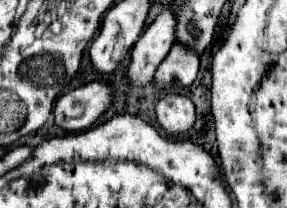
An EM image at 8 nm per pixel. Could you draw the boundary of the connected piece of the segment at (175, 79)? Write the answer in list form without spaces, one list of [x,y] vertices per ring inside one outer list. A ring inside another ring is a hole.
[[[175,43],[155,73],[155,87],[157,91],[165,91],[171,87],[185,89],[195,81],[197,71],[199,71],[197,55],[191,49],[179,47],[179,43]]]

